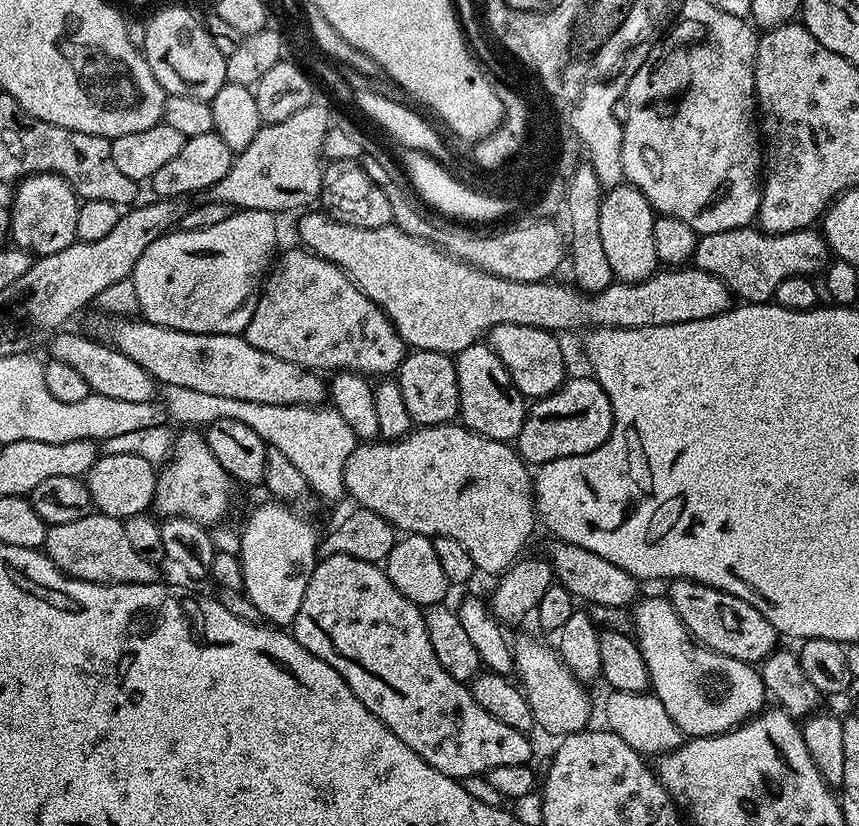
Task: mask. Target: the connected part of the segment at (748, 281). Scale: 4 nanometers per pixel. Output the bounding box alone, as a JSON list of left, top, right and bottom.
[695,226,830,304]

